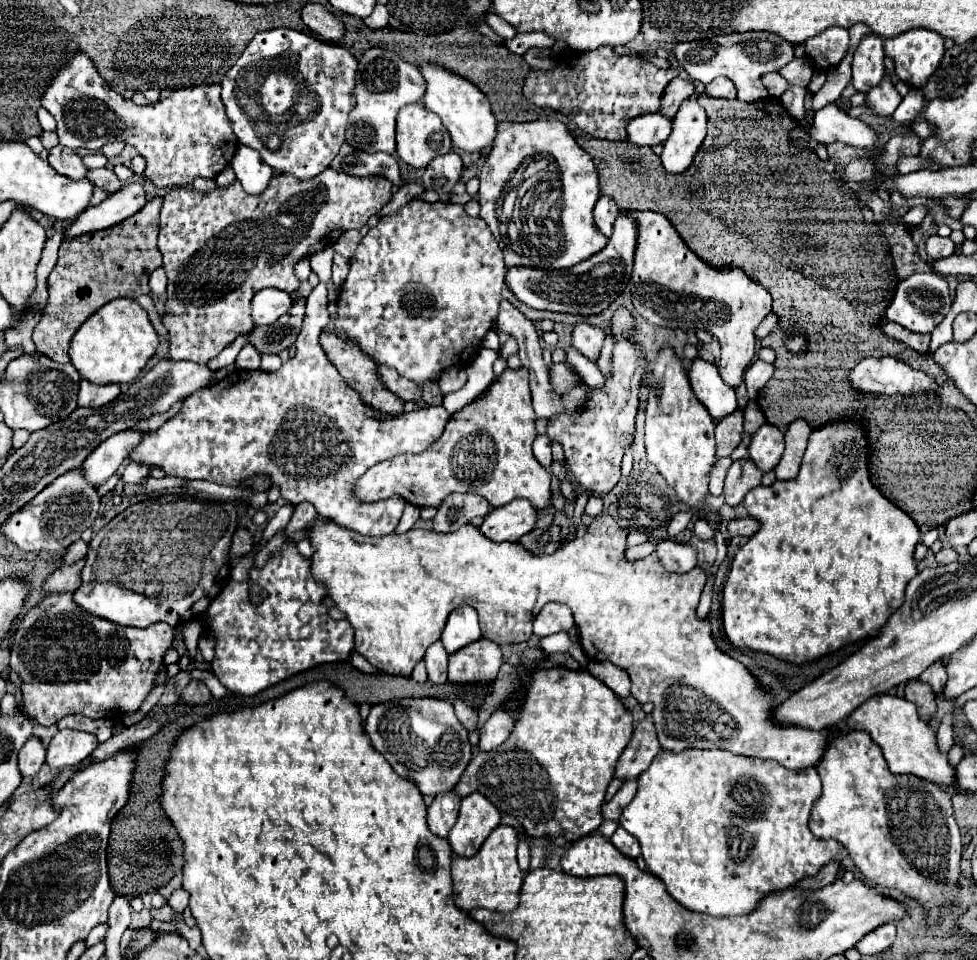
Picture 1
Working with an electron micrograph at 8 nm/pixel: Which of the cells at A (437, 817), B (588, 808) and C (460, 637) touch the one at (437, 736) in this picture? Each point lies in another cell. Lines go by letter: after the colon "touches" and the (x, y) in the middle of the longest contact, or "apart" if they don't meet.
A: touches (443, 791)
B: touches (463, 771)
C: apart

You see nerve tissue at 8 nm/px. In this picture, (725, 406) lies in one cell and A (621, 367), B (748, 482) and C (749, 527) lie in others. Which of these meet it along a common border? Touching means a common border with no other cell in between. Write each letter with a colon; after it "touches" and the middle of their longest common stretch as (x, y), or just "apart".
A: apart
B: apart
C: apart

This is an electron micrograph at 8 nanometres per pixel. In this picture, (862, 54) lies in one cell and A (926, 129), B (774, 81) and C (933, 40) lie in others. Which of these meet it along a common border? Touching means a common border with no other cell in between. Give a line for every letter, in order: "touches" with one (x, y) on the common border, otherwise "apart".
A: apart
B: apart
C: touches (883, 47)

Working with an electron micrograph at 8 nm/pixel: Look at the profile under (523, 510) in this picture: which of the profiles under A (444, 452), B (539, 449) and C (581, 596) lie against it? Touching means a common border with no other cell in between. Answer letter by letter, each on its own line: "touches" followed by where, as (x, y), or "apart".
A: touches (518, 498)
B: apart
C: touches (495, 541)

